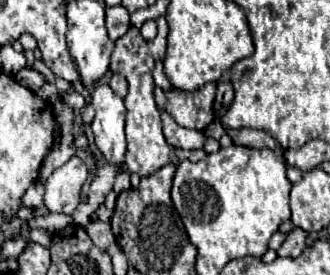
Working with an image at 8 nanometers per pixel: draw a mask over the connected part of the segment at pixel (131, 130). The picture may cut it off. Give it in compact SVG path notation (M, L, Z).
M165 16L156 19L158 33L154 40L144 40L138 34L136 26L130 26L130 30L116 40L116 50L112 54L110 68L112 72L120 74L128 82L128 94L124 98L126 104L126 156L124 156L124 166L128 166L128 172L136 172L138 176L150 176L156 170L160 170L164 164L170 162L180 162L180 160L192 160L198 162L206 156L204 150L178 150L166 144L164 134L162 134L162 122L160 122L160 112L154 104L154 80L152 80L152 68L154 68L154 54L164 54L166 50L166 26Z

